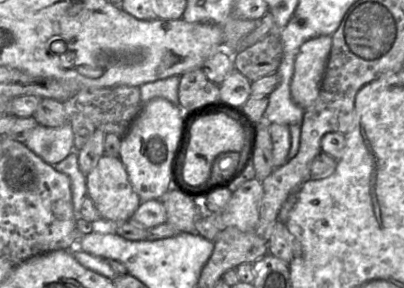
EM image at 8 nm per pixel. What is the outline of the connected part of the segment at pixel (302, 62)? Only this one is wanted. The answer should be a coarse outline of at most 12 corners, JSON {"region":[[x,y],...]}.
{"region":[[332,36],[301,45],[291,97],[304,110],[319,95]]}

